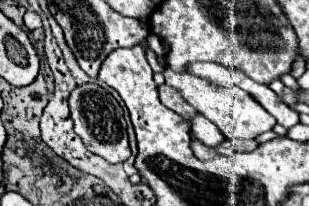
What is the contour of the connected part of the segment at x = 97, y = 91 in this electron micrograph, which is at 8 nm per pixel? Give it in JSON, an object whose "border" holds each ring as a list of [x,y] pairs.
{"border":[[[87,82],[77,86],[69,96],[69,108],[71,108],[71,120],[75,124],[75,134],[83,140],[83,144],[97,156],[105,158],[107,162],[123,162],[131,156],[129,144],[127,144],[127,130],[125,130],[125,118],[119,102],[97,82]]]}

